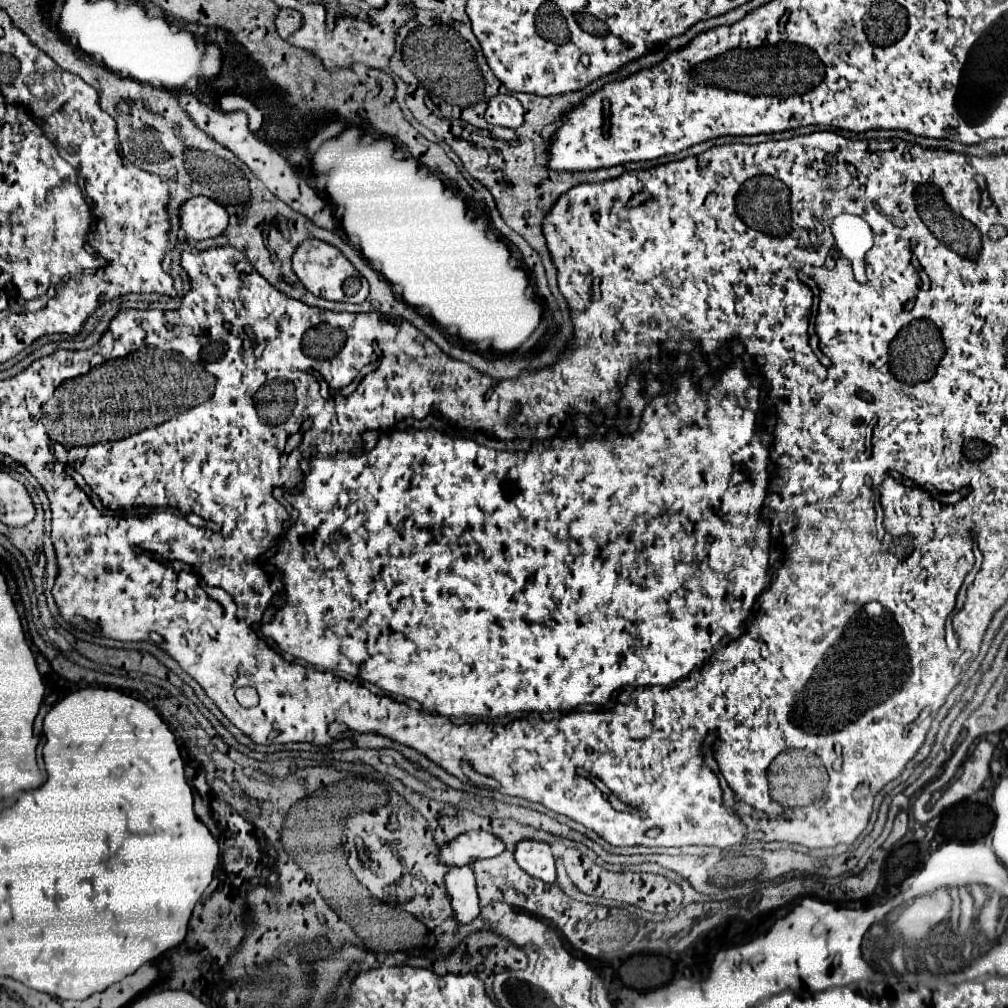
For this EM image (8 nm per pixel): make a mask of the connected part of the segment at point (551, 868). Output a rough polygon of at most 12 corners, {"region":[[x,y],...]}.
{"region":[[522,840],[518,866],[548,884],[556,882],[556,858],[544,842]]}

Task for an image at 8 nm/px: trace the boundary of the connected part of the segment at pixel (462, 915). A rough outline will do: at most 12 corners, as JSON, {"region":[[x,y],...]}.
{"region":[[472,864],[446,874],[446,890],[458,922],[480,914]]}

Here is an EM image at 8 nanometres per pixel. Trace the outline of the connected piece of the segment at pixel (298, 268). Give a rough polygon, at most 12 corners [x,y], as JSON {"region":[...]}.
{"region":[[308,238],[292,270],[314,296],[354,304],[366,278],[336,246]]}

